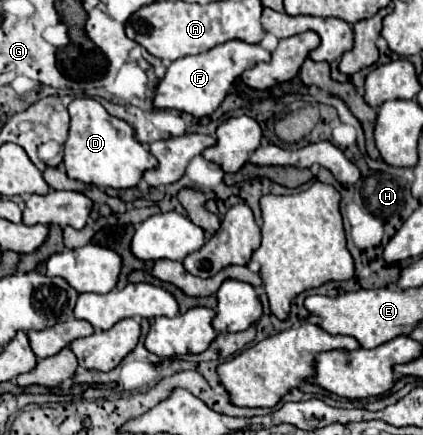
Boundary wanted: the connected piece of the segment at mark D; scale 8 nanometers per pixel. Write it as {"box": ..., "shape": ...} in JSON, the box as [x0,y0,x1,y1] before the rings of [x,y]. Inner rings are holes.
{"box":[63,97,157,189],"shape":[[[89,97],[73,99],[69,103],[69,115],[71,129],[69,139],[65,143],[63,163],[71,179],[91,183],[97,187],[129,189],[137,187],[145,171],[155,169],[157,159],[135,139],[133,129],[125,121],[111,117],[99,101]]]}

